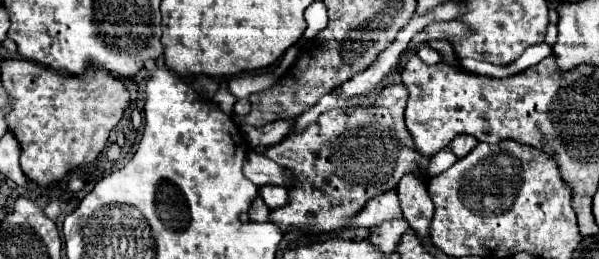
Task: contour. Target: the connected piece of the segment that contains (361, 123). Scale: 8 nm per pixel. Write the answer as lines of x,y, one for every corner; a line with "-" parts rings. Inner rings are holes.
395,84
377,94
369,108
353,108
353,112
325,112
317,124
303,134
289,134
277,146
269,146
263,154
277,164
297,172
297,184
289,186
289,202
271,212
269,220
285,230
297,228
303,234
331,232
345,228
349,216
357,214
371,196
397,186
403,174
415,172
425,182
425,162
429,158
415,152
403,122
407,104
405,84

